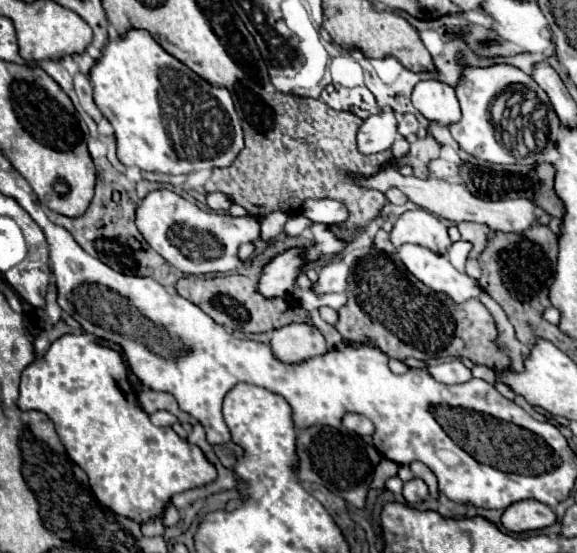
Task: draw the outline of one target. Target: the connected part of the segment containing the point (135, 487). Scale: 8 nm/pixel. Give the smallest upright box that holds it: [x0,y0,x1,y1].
[16,333,216,523]

